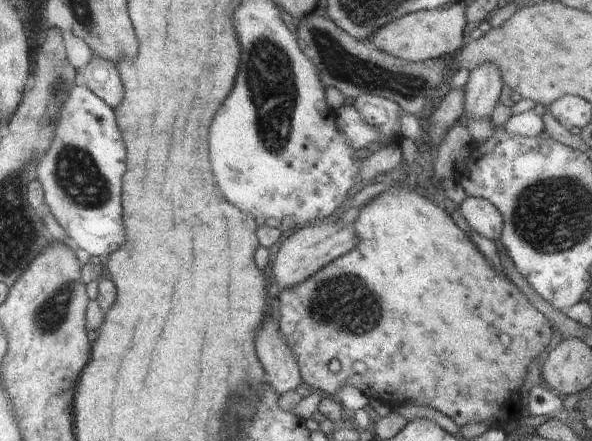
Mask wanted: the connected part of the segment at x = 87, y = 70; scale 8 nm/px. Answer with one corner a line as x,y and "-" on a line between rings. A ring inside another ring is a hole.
93,55
91,61
84,68
77,69
80,79
86,87
109,105
112,110
120,105
124,97
124,87
116,67
109,61

